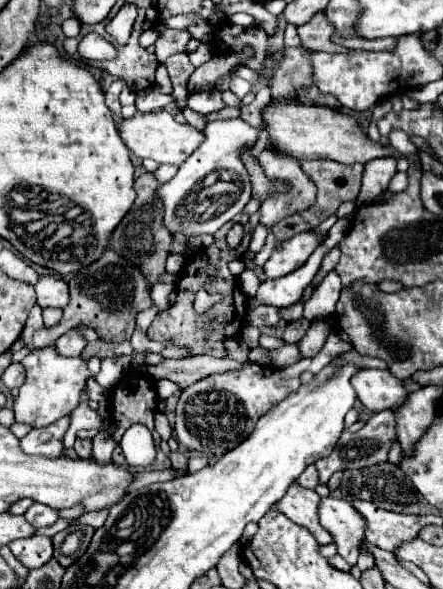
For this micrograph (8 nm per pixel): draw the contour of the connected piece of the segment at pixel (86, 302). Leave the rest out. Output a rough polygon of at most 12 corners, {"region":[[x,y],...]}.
{"region":[[113,251],[69,279],[53,345],[75,325],[101,341],[131,339],[153,305],[139,269]]}

